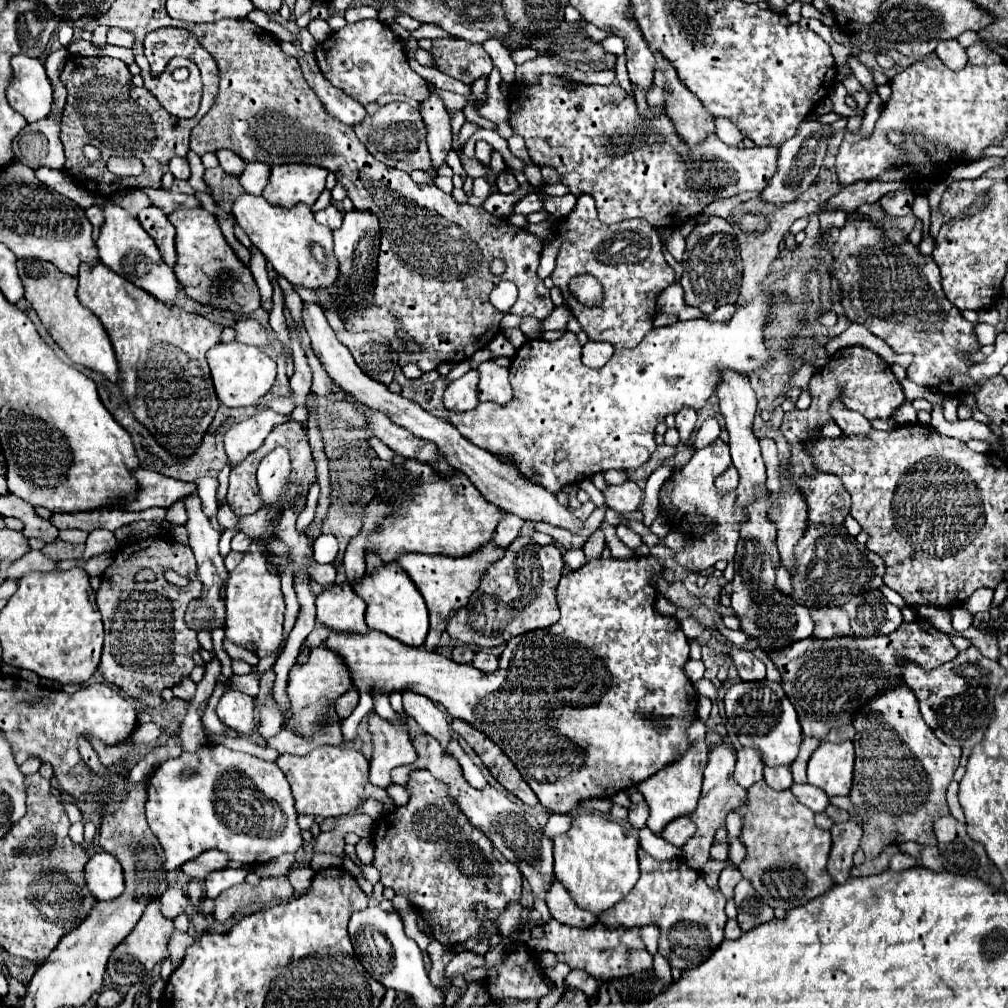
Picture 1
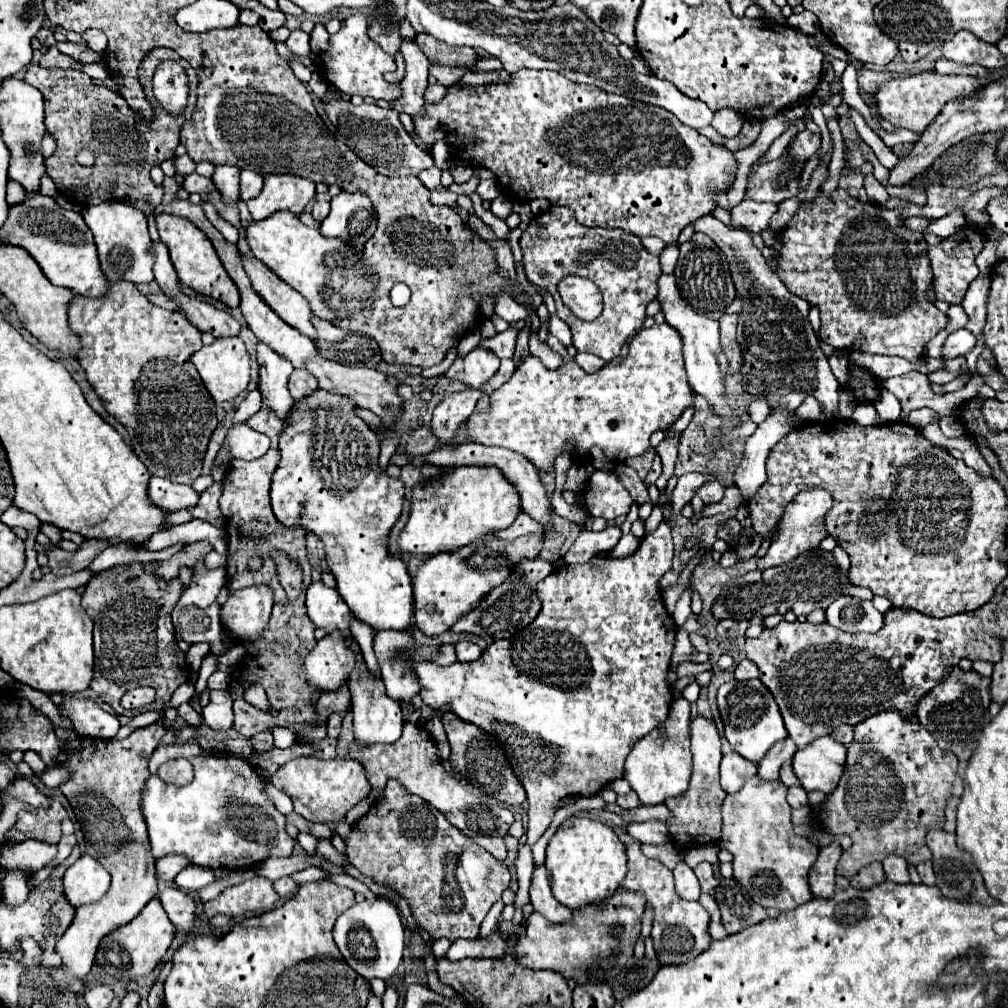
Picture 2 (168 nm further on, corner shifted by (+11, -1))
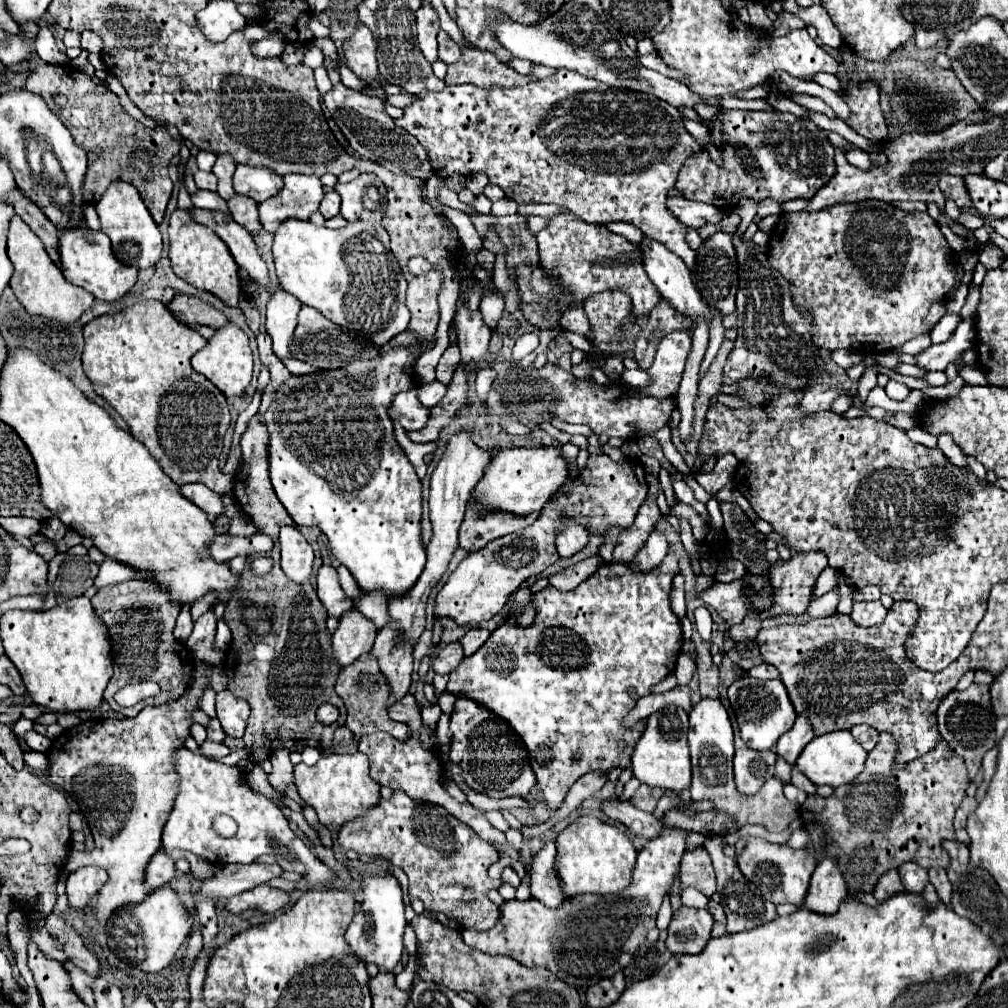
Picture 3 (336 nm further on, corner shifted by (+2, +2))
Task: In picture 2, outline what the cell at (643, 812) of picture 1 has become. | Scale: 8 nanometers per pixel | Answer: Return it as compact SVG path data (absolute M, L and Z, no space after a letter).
M630 791L628 795L618 795L618 801L616 801L622 809L636 809L640 807L640 801L638 801L638 795L634 791Z

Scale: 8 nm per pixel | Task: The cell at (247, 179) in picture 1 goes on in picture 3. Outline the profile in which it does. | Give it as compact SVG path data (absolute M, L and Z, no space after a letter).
M237 166L233 176L235 192L247 194L255 198L255 202L263 202L271 196L275 196L283 188L283 178L277 174L271 174L271 170L253 168L253 166Z

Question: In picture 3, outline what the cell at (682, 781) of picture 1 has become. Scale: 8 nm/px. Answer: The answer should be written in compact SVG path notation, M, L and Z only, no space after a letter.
M665 706L663 710L651 714L647 720L647 730L643 732L643 738L637 742L635 754L631 756L633 776L651 788L661 788L663 792L679 794L687 790L691 786L691 756L689 756L687 730L689 730L689 716L683 708Z

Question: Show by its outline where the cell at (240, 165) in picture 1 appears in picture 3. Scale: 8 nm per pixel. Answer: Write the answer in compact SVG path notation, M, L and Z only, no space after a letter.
M233 194L233 198L227 200L227 206L233 220L243 228L247 228L251 234L255 234L261 228L259 216L257 216L257 202L253 198L243 194Z

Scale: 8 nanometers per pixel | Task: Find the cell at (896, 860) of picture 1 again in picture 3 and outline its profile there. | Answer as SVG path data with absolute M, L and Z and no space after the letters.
M903 862L899 866L899 876L901 876L901 882L907 892L923 892L925 884L929 882L927 870L915 862Z

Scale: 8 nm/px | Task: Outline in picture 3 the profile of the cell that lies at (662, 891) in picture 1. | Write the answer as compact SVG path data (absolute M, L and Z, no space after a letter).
M681 908L673 914L665 940L671 954L699 954L711 938L713 916L707 908Z

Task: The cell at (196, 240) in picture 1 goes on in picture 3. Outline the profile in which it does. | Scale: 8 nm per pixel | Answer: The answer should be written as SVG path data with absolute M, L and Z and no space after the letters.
M175 210L169 220L169 260L177 276L193 284L195 288L209 290L219 296L227 306L239 306L241 298L241 280L239 280L239 266L235 264L227 244L207 226L195 222L195 218L187 210Z

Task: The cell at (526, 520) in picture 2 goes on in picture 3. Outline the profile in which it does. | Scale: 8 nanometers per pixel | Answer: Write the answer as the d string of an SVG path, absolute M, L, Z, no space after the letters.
M471 506L465 512L465 520L459 528L459 544L475 552L483 548L487 542L497 540L501 536L513 534L523 530L525 526L533 524L539 518L539 512L533 512L529 516L513 516L513 514L477 514L471 510Z

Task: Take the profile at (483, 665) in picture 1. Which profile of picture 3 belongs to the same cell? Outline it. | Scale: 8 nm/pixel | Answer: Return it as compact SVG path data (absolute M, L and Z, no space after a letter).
M471 628L471 630L459 640L461 646L463 646L463 650L465 650L465 656L475 654L475 652L487 642L487 638L489 638L489 632L487 632L487 630L483 630L483 628Z

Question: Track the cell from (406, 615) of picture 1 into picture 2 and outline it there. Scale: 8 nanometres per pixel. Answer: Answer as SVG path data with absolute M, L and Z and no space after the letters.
M316 389L302 401L294 401L294 413L284 421L278 441L282 459L270 485L272 509L282 525L302 527L322 539L328 567L338 583L338 593L356 619L378 631L408 629L412 621L412 579L406 563L388 549L390 529L398 521L404 505L404 483L380 469L380 441L354 409L354 401L338 393L326 393L324 389Z

